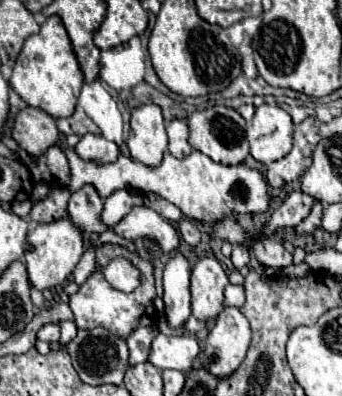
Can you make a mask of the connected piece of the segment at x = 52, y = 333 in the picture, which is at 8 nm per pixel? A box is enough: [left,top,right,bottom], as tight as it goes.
[37,324,59,342]

